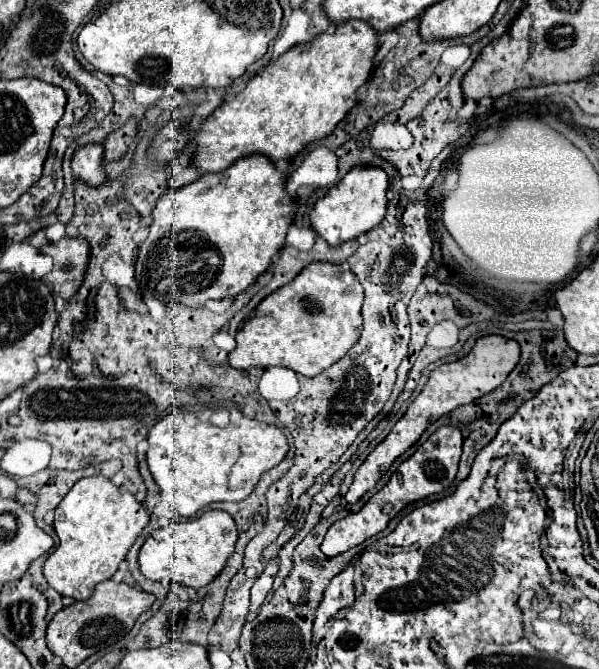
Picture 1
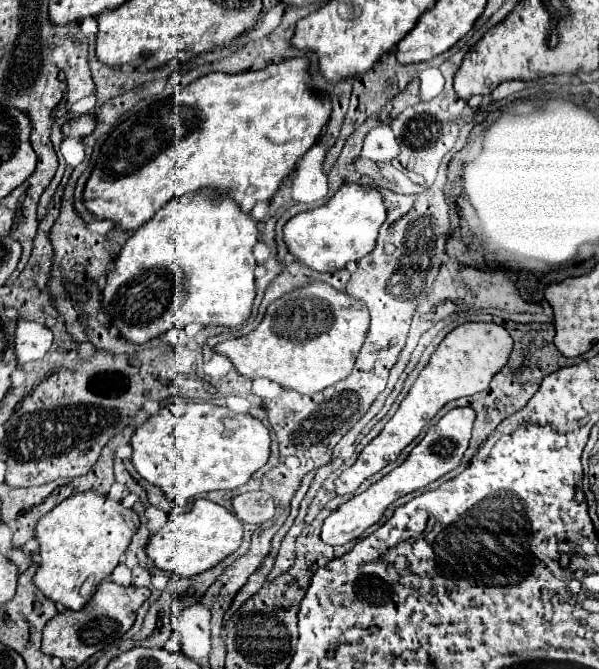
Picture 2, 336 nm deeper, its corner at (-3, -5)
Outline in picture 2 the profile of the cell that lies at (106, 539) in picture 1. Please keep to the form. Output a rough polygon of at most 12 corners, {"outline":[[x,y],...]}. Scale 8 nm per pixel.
{"outline":[[79,492],[35,528],[35,586],[81,610],[139,530],[119,500]]}

